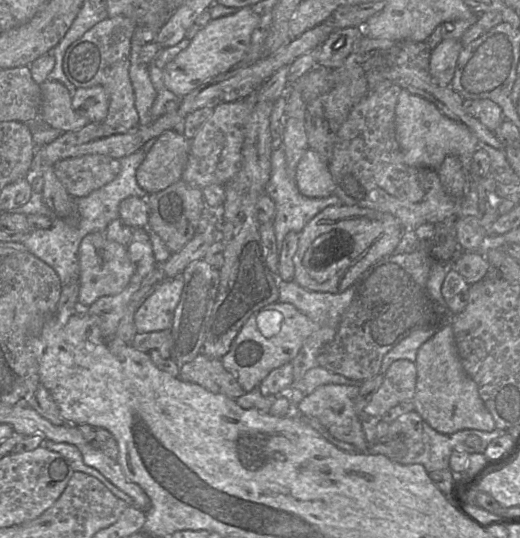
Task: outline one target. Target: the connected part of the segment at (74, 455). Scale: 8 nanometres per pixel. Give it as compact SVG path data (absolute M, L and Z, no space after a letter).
M44 440L40 447L44 447L50 451L59 453L68 460L74 472L81 472L98 479L105 487L110 490L116 497L124 500L129 505L133 505L132 499L126 493L115 487L108 481L99 471L89 467L83 461L80 450L72 444L64 442L54 442L51 440Z

